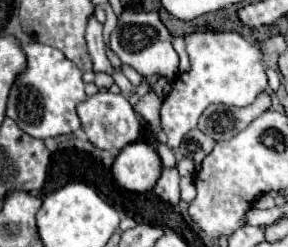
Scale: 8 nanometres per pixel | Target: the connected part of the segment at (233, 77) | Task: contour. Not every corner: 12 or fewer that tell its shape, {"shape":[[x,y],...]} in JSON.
{"shape":[[236,32],[186,36],[190,72],[162,102],[168,148],[210,104],[268,88],[260,50]]}

